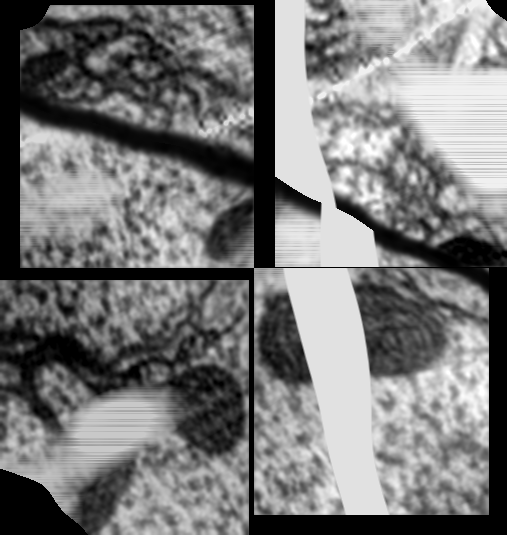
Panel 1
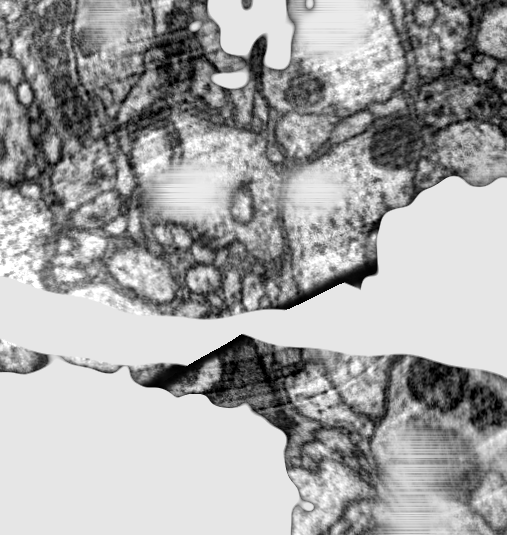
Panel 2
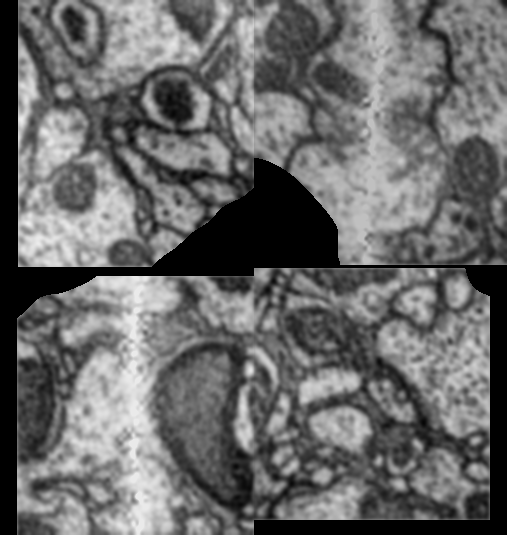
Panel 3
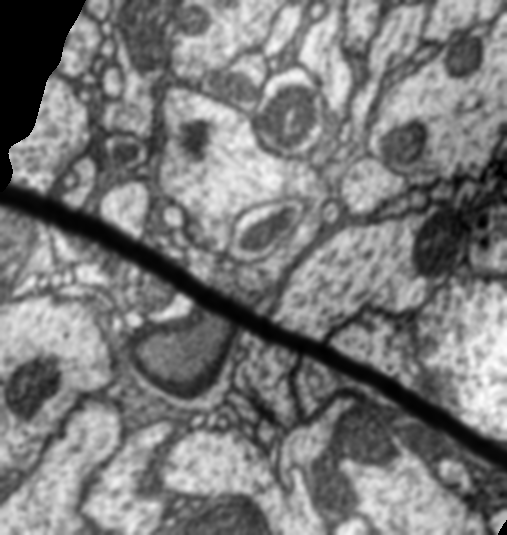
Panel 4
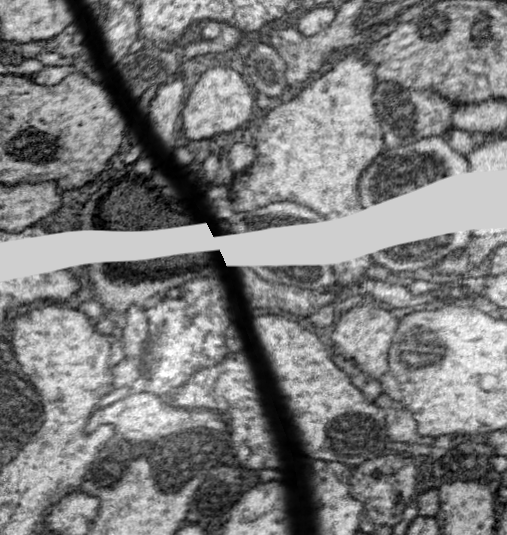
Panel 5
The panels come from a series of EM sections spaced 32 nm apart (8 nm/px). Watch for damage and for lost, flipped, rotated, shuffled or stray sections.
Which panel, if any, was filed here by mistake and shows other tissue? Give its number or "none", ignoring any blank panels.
1

